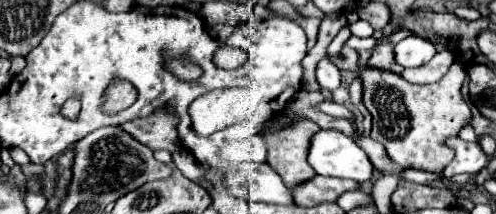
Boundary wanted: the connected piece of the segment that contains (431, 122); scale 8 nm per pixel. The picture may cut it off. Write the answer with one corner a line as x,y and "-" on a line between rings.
347,49
347,61
343,61
341,55
331,61
341,71
353,71
359,75
363,85
363,103
373,117
371,137
385,145
389,157
405,169
413,167
441,175
453,159
453,151
445,147
445,139
449,139
449,135
459,135
459,131
471,123
471,111
461,95
461,83
467,75
465,65
455,61
441,81
413,85
391,71
377,71
375,67
361,65
355,49

